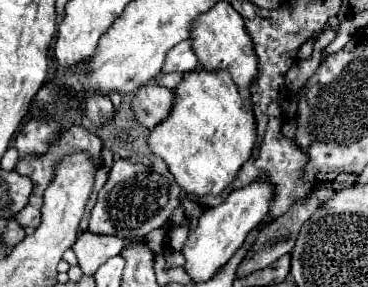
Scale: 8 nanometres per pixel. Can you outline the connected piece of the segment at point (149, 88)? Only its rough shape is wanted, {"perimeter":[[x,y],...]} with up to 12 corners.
{"perimeter":[[149,83],[133,97],[131,111],[151,129],[165,119],[173,91]]}

